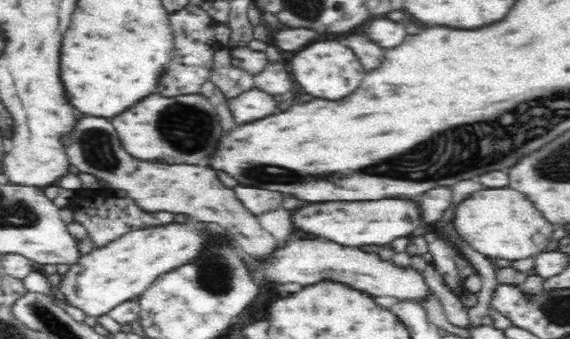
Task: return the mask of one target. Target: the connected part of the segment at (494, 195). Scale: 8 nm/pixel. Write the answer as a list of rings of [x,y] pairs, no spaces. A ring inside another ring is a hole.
[[[483,189],[473,193],[467,201],[455,209],[455,222],[459,235],[471,244],[473,249],[483,253],[488,258],[509,259],[519,261],[534,257],[549,247],[549,241],[533,241],[539,237],[553,235],[553,224],[544,219],[535,205],[524,193],[509,189]]]

